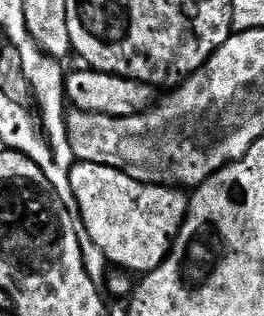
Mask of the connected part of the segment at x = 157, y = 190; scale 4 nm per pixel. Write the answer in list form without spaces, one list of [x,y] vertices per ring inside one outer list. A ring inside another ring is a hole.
[[[74,161],[71,192],[75,192],[80,225],[101,249],[106,263],[137,276],[163,264],[189,211],[190,195],[184,189],[140,182],[103,164]]]

